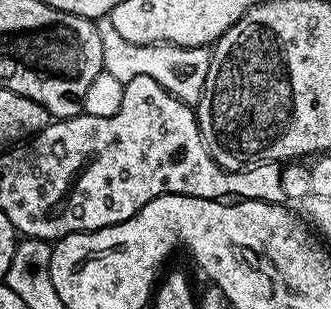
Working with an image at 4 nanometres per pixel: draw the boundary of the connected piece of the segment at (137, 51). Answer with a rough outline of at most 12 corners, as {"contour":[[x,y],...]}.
{"contour":[[109,18],[97,26],[107,77],[156,78],[198,105],[209,47],[133,44]]}

